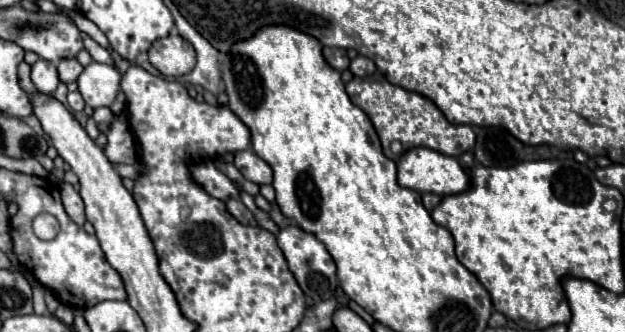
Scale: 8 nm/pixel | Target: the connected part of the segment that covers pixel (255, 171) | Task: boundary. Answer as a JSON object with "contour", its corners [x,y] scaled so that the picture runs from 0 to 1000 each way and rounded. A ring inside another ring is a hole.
{"contour":[[[402,446],[376,458],[373,494],[395,542],[408,554],[434,554],[434,536],[437,536],[434,500],[427,500],[427,488],[421,488]]]}

